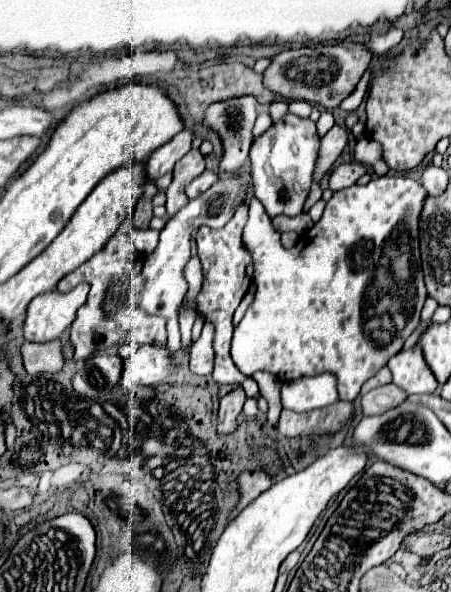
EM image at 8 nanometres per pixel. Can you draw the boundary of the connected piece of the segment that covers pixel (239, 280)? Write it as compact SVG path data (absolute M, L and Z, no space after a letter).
M241 202L233 218L223 228L201 226L197 232L197 250L203 264L205 280L203 280L203 290L197 296L195 310L201 310L203 316L215 324L215 338L213 338L215 368L211 374L213 380L217 384L233 384L233 386L247 380L247 376L239 372L239 368L233 364L229 354L231 338L233 338L233 312L237 310L241 298L245 296L251 284L251 270L253 270L253 260L249 260L249 254L241 244L241 232L245 228L245 220L247 220L247 202Z

